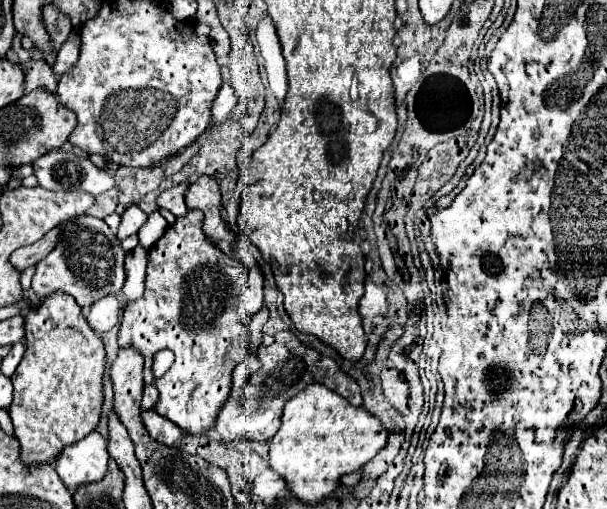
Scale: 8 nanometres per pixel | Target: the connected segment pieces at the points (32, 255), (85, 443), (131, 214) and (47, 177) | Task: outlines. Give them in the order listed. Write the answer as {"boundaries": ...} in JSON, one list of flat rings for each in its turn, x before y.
{"boundaries":[[[54,227,54,229,48,231,40,241,16,249,16,251,10,255,8,261,10,261,10,263,14,265,14,269,18,269,18,271,24,271,26,267,36,265,38,261,42,261,42,259,54,249,54,245,56,245,56,241,58,241,58,235,60,235,60,229]],[[92,431,88,437,66,445,60,457,56,457,54,467,68,491,74,493,80,485,100,481,106,475,108,459,106,439,98,431]],[[130,205,124,215,122,215,122,223,120,223,120,229,118,229,118,237,120,239,126,239,128,235,132,233,138,233,138,229,146,223,148,215,138,207,138,205]],[[50,151,44,157,38,157,34,163,34,175,38,177,40,187,50,191,88,191,92,195,104,193,114,187,114,179,100,171,86,155]]]}

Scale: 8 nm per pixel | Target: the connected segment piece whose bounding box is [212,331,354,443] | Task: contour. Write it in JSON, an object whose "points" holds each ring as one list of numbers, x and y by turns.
{"points":[[280,331,274,335,274,343,264,347,258,347,258,361,260,369,248,377,244,383,244,397,240,401,240,395,236,391,236,373,232,383,232,393,222,405,220,413,216,415,216,423,212,431,224,441,236,441,236,439,254,439,254,441,268,441,280,427,280,417,284,403,294,397,300,389,306,387,306,381,322,381,328,389,336,391,336,381,354,381,350,375,342,373,338,363,330,357,322,357,318,351,306,347,292,331]]}

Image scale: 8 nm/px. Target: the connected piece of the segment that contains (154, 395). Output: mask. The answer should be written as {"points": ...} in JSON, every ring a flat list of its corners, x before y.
{"points":[[146,385,144,387,144,395,142,395,142,409,152,409,158,401,158,389,154,385]]}

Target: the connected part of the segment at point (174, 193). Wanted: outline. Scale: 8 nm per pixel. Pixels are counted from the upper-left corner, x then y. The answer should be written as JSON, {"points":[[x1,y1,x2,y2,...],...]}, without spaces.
{"points":[[178,183,178,185,174,185,174,187,166,189,166,191,162,191,162,193,158,195,158,199,156,199,158,207,168,209,168,211,174,213,176,217,182,217,184,213,188,213,188,207,186,207,186,203,184,203,186,187,188,187,188,185]]}

